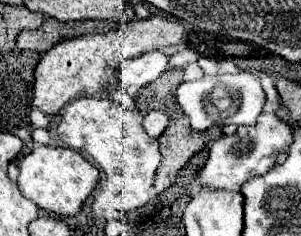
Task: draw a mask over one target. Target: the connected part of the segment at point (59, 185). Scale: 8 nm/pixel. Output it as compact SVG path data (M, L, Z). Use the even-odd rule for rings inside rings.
M34 146L30 154L24 154L18 162L18 186L20 192L36 202L40 208L62 216L74 216L82 202L90 196L94 186L98 184L98 170L78 152L70 148L52 148L52 146Z

